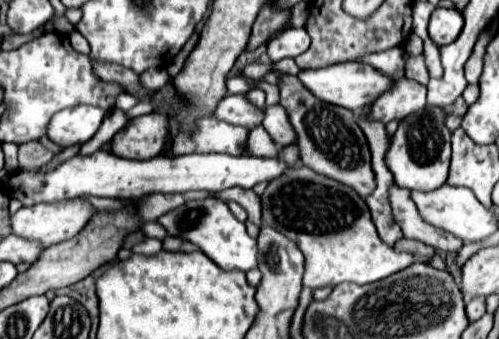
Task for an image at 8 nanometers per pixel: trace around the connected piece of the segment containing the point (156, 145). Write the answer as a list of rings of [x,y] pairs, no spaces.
[[[150,112],[132,118],[112,138],[112,152],[122,158],[148,160],[160,156],[170,140],[168,116],[164,112]]]

